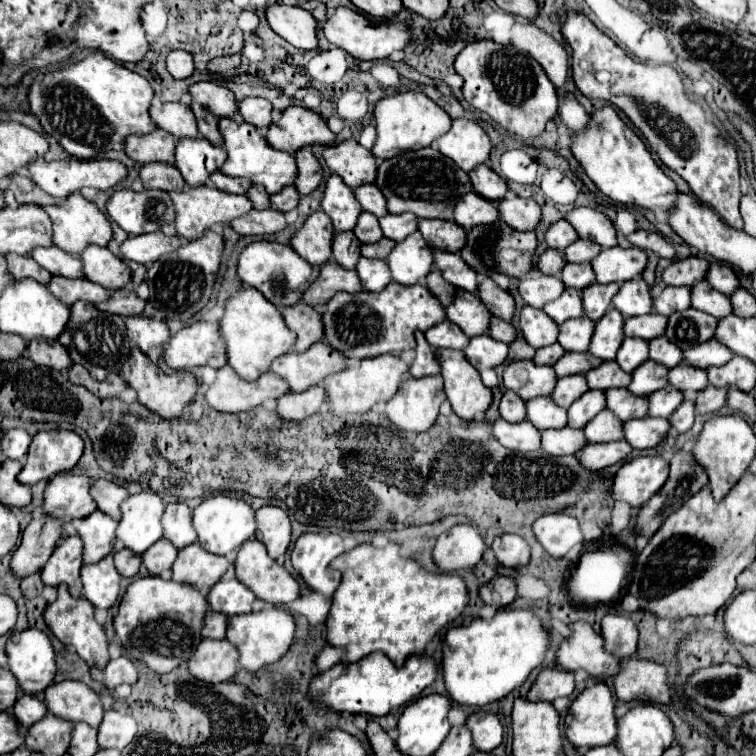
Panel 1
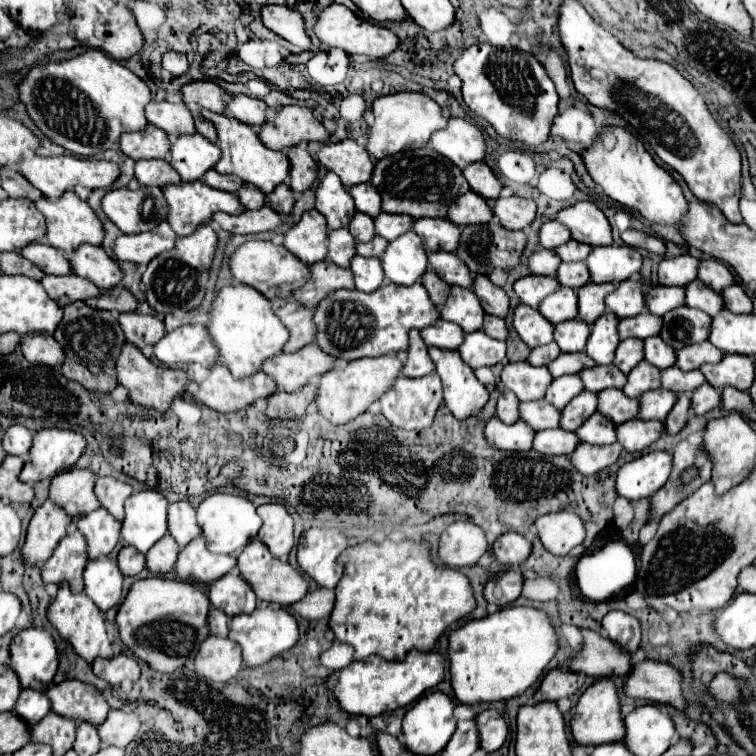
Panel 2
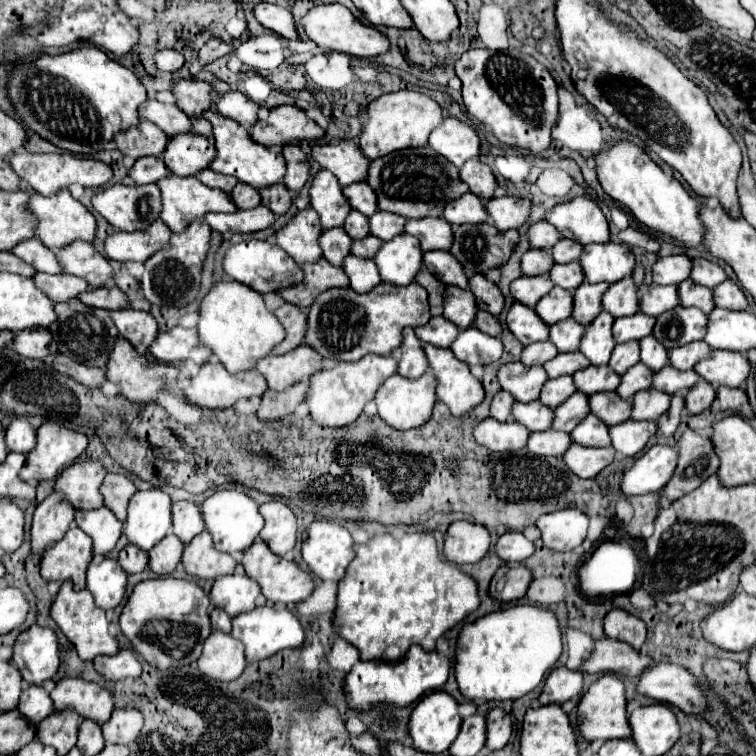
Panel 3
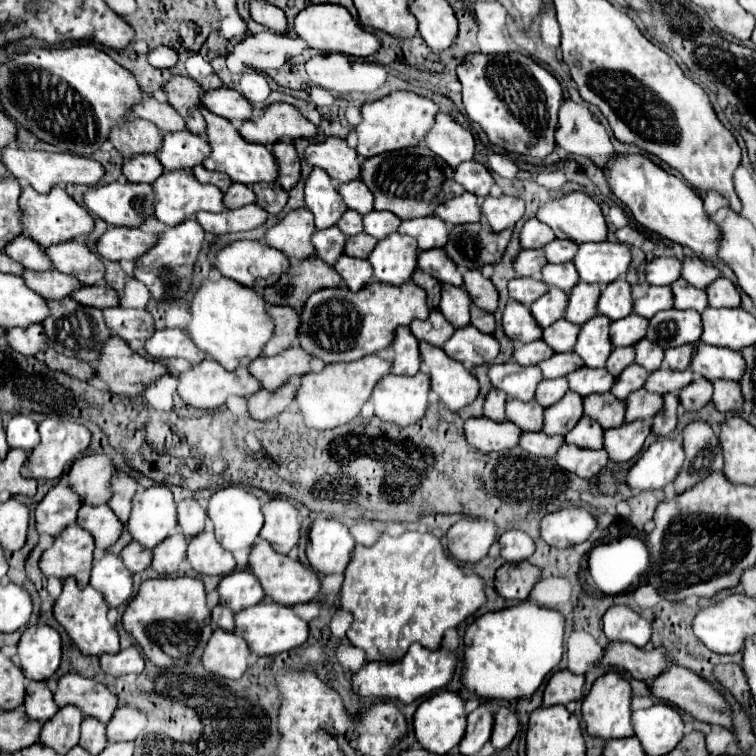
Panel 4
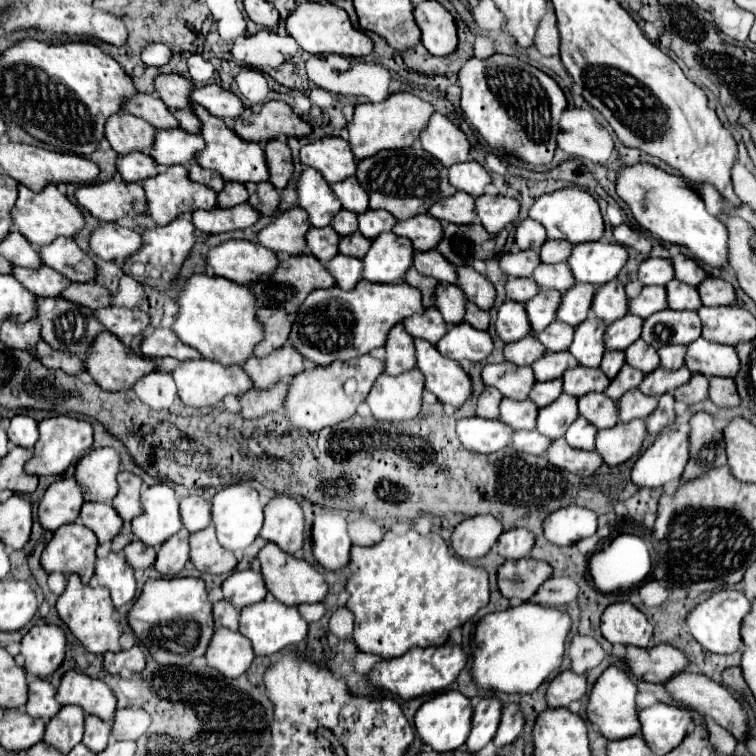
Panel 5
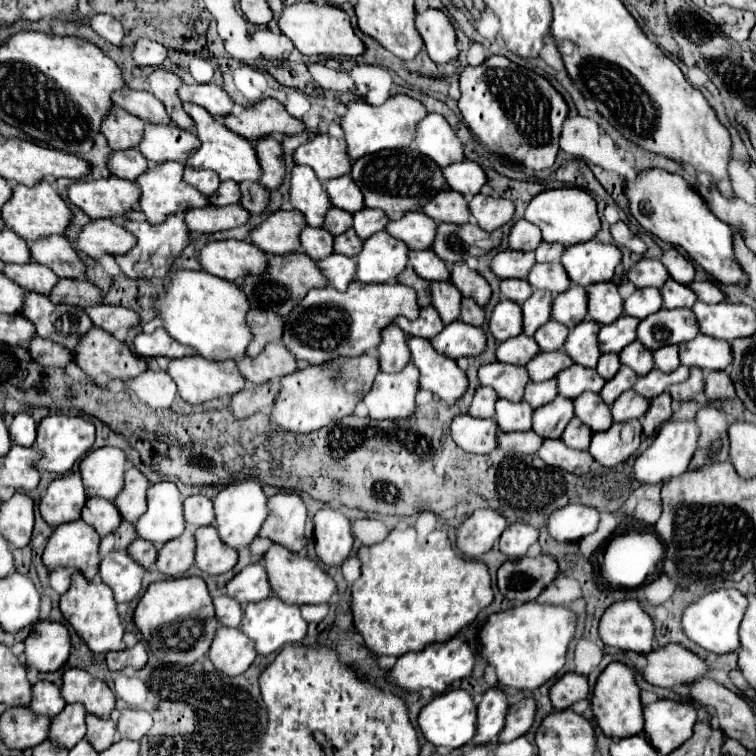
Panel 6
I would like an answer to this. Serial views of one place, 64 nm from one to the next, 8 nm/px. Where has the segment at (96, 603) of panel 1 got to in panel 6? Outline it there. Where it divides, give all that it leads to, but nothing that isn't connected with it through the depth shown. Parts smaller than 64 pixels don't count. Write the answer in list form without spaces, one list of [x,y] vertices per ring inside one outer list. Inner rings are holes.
[[[116,550],[100,562],[98,574],[100,580],[112,588],[114,600],[120,604],[132,602],[138,596],[144,568],[140,568],[140,564],[136,564],[126,550]]]

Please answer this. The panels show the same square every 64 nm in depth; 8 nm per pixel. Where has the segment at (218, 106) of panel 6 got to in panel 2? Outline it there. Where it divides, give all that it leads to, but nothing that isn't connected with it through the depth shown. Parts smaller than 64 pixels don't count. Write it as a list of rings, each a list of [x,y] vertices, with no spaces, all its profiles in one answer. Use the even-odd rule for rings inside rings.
[[[234,96],[228,106],[226,106],[226,114],[238,118],[240,122],[248,124],[248,126],[256,126],[260,128],[266,122],[266,102],[258,100],[258,98],[250,98],[250,96]]]

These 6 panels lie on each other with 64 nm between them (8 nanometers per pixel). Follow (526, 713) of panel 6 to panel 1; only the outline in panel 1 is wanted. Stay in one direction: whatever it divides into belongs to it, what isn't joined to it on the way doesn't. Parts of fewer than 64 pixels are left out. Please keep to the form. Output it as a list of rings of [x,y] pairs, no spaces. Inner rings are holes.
[[[474,712],[468,716],[464,726],[472,734],[472,744],[480,752],[490,752],[502,742],[502,724],[496,714]]]

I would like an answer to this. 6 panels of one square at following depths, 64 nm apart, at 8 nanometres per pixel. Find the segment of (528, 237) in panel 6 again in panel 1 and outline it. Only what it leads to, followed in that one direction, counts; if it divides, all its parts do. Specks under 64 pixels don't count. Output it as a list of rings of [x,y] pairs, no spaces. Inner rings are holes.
[[[558,220],[556,224],[550,226],[550,230],[546,232],[546,242],[550,248],[558,248],[564,250],[568,248],[574,240],[578,238],[576,230],[572,228],[572,224],[568,224],[568,220]]]

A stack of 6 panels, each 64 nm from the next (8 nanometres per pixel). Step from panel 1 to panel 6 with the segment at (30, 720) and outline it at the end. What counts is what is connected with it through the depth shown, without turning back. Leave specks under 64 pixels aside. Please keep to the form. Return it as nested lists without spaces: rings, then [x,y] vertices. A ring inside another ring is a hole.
[[[42,680],[32,686],[32,702],[30,702],[32,712],[54,718],[58,712],[62,712],[64,706],[66,702],[60,696],[60,688],[54,686],[52,682]]]

